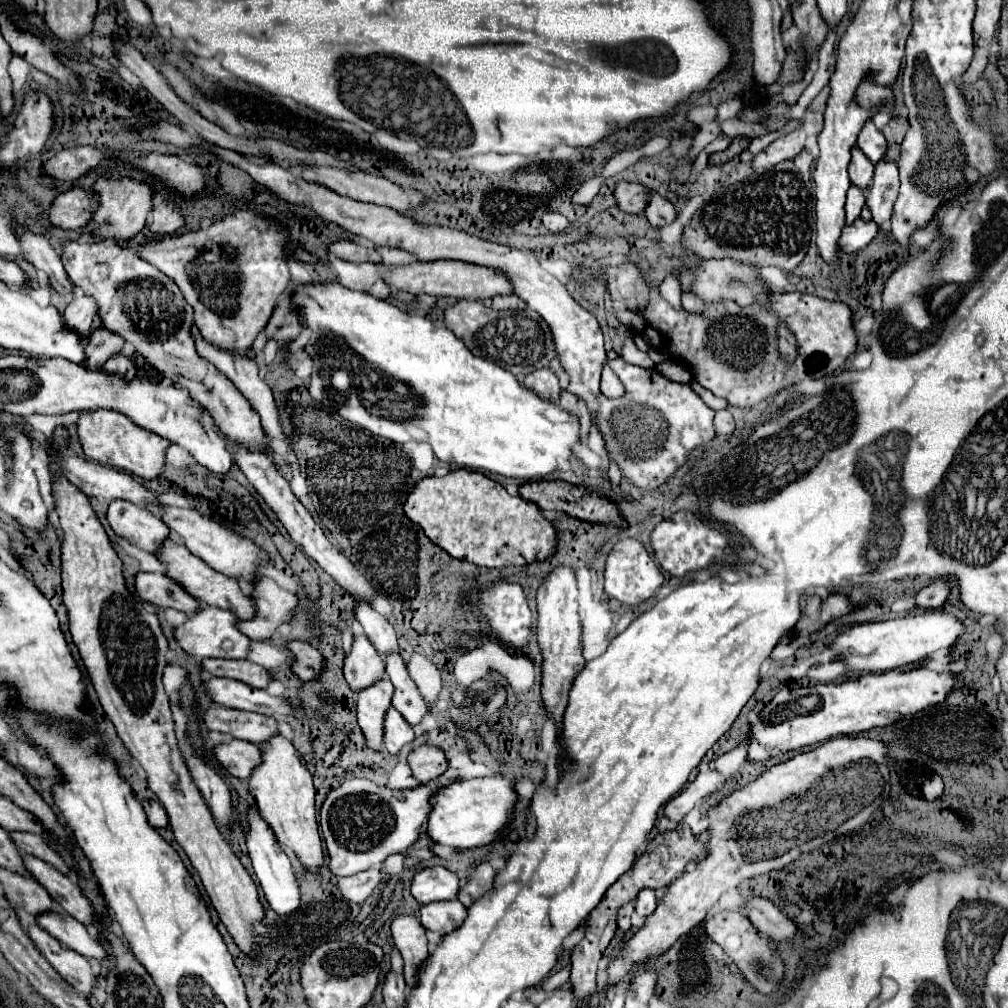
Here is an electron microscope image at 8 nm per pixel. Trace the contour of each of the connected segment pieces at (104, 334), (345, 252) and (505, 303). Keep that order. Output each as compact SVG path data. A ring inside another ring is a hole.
M103 326L99 330L95 330L89 338L89 344L87 344L87 356L83 360L83 366L85 368L91 368L91 370L99 370L101 364L105 364L115 352L121 350L123 346L123 338L121 336L115 336L113 332L105 330Z
M349 240L331 242L329 244L329 252L333 252L341 260L355 262L355 264L361 264L361 262L379 264L381 262L381 256L379 256L379 252L375 248L365 248L365 246L359 246L355 242L349 242Z
M495 296L491 306L495 310L523 310L525 302L521 298L517 298L517 296Z

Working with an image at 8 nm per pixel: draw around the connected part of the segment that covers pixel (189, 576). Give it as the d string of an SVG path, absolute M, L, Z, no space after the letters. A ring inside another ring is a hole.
M177 538L167 540L167 544L163 544L163 548L159 548L159 558L157 560L165 566L165 574L171 576L171 580L179 580L179 584L183 584L183 588L187 588L187 592L191 592L191 596L195 596L195 600L205 602L205 604L215 606L215 608L235 612L237 618L251 618L253 616L253 602L247 594L241 592L237 580L233 580L229 576L223 576L221 572L215 572L201 558L187 552L187 548L183 546L181 540L177 540Z

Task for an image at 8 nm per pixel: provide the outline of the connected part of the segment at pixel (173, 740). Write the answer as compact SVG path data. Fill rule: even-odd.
M51 470L53 476L53 498L55 498L55 512L59 514L61 528L63 528L63 544L61 544L61 560L63 560L63 604L69 612L69 632L73 636L73 644L79 648L79 654L85 662L87 674L95 686L95 692L99 696L99 702L105 710L105 714L111 718L119 738L123 740L129 754L139 762L139 766L147 774L149 788L155 792L159 802L163 804L169 826L175 834L177 844L185 850L189 856L193 868L199 872L201 882L215 906L215 910L221 916L221 922L227 926L229 934L235 936L237 946L243 952L253 952L253 922L259 922L263 918L263 908L257 898L257 888L239 862L239 858L233 854L231 846L225 842L225 838L219 834L211 812L207 810L207 804L203 796L199 794L195 782L191 780L191 774L187 770L187 764L181 756L177 734L175 734L175 722L171 712L169 696L163 688L163 668L167 666L167 640L161 632L155 606L145 604L137 598L133 598L123 580L121 560L117 552L111 548L109 536L105 534L101 522L97 520L87 496L75 488L67 478L63 478L57 470Z

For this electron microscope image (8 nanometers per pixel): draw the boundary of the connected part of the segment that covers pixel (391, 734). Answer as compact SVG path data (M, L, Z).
M395 708L387 710L387 720L383 722L383 744L385 750L391 754L399 754L399 750L411 742L413 736L413 728L403 720L403 716L399 716L399 712Z

